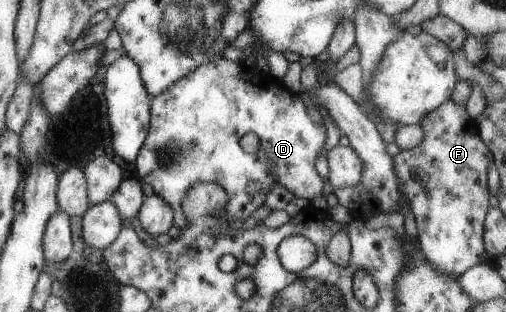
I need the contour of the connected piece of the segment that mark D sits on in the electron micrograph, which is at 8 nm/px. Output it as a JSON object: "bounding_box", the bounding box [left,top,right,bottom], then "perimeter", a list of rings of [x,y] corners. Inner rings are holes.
{"bounding_box":[135,57,328,229],"perimeter":[[[218,57],[214,60],[202,63],[199,67],[192,69],[186,76],[180,77],[175,83],[172,83],[168,88],[165,88],[160,94],[151,98],[150,107],[150,122],[149,131],[144,141],[144,144],[140,147],[137,157],[135,158],[135,168],[138,172],[138,176],[152,186],[154,193],[160,195],[173,210],[173,224],[177,228],[183,229],[186,225],[186,219],[181,207],[181,201],[187,195],[193,184],[196,183],[216,183],[219,184],[226,192],[228,202],[222,211],[219,211],[218,215],[214,217],[220,217],[224,219],[227,226],[229,222],[236,220],[245,220],[248,216],[252,216],[255,210],[258,210],[260,206],[264,205],[267,194],[270,192],[272,186],[275,183],[281,184],[294,194],[295,198],[306,198],[312,200],[318,194],[325,193],[328,189],[328,183],[326,183],[316,171],[314,164],[316,164],[316,158],[318,153],[322,150],[322,146],[326,140],[326,127],[319,126],[314,123],[312,118],[308,115],[307,108],[304,105],[304,101],[297,98],[293,91],[286,87],[282,82],[272,78],[272,75],[268,73],[263,67],[261,68],[248,68],[243,63],[233,62],[224,57]],[[248,132],[254,132],[260,138],[260,148],[254,154],[247,154],[240,147],[240,139],[244,134]]]}

